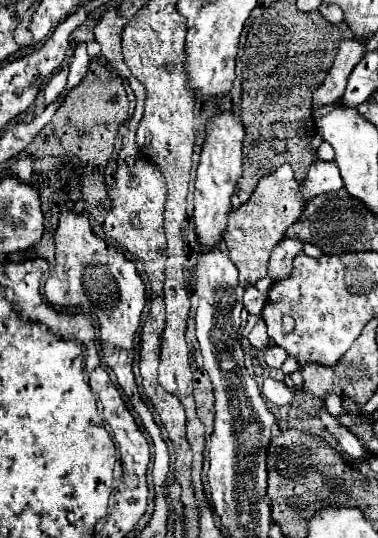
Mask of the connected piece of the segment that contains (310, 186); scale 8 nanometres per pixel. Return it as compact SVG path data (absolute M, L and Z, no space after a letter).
M324 161L312 163L308 175L304 177L304 181L300 181L300 191L308 195L308 199L320 193L338 191L340 187L342 187L342 177L336 163L324 163Z

